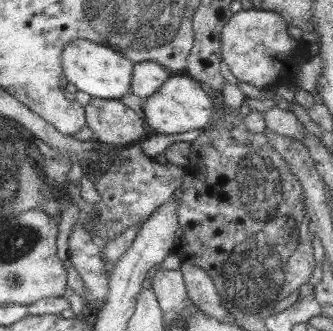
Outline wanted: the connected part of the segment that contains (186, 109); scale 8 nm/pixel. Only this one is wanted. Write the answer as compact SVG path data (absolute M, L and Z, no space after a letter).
M171 73L163 85L144 100L142 106L144 120L152 134L179 134L185 131L193 134L197 129L205 129L213 112L215 108L211 94L207 94L197 80L177 73Z

